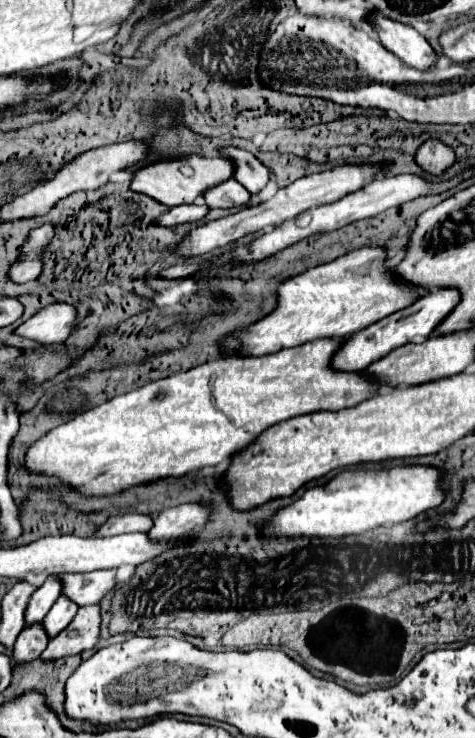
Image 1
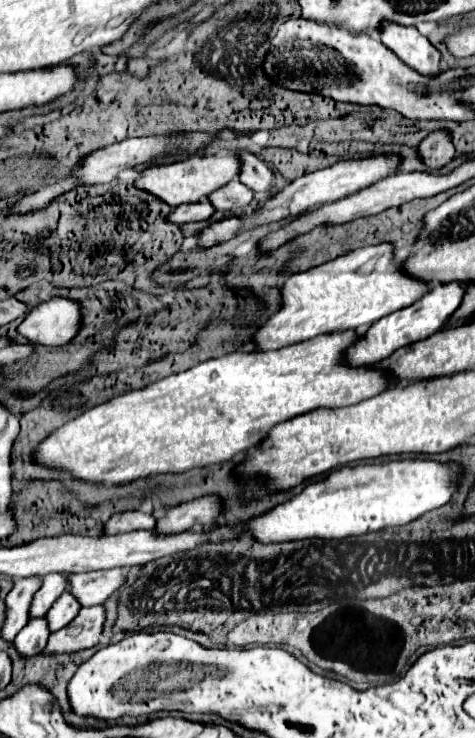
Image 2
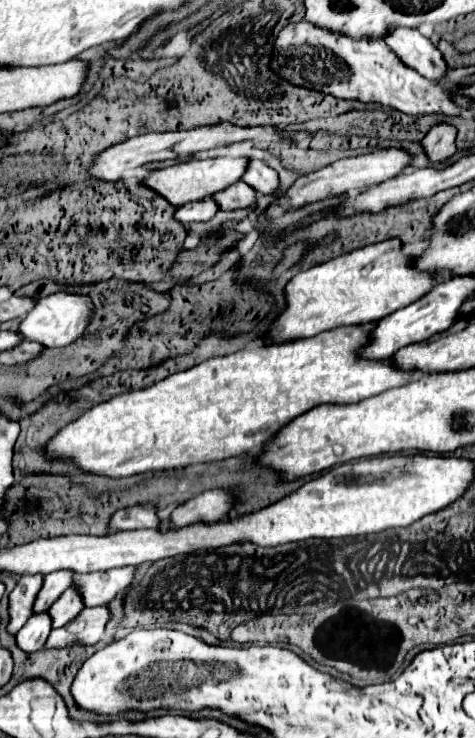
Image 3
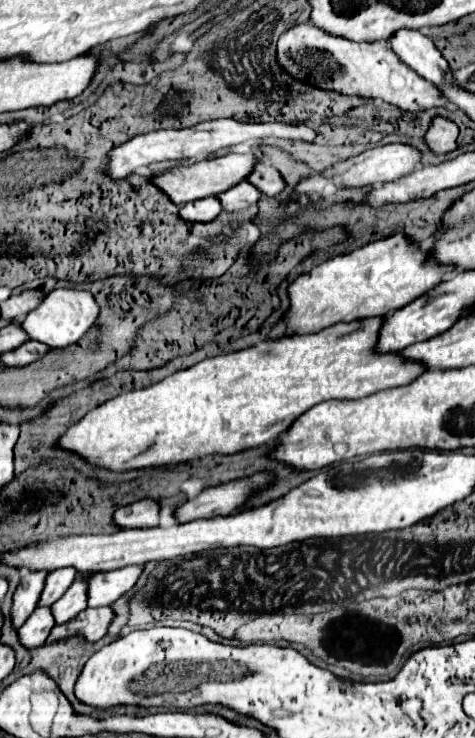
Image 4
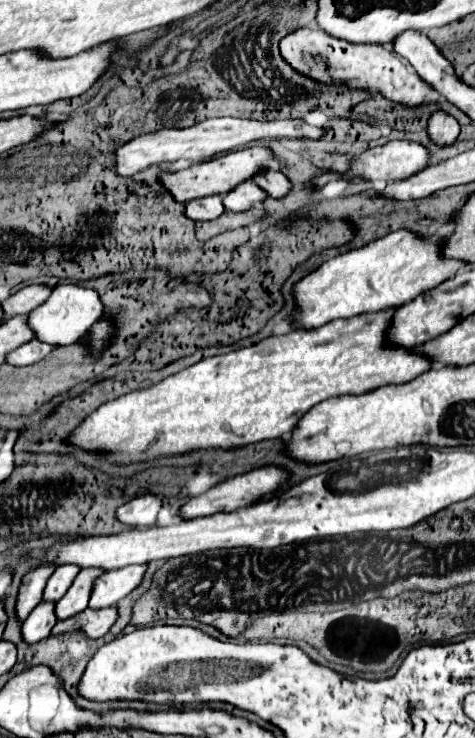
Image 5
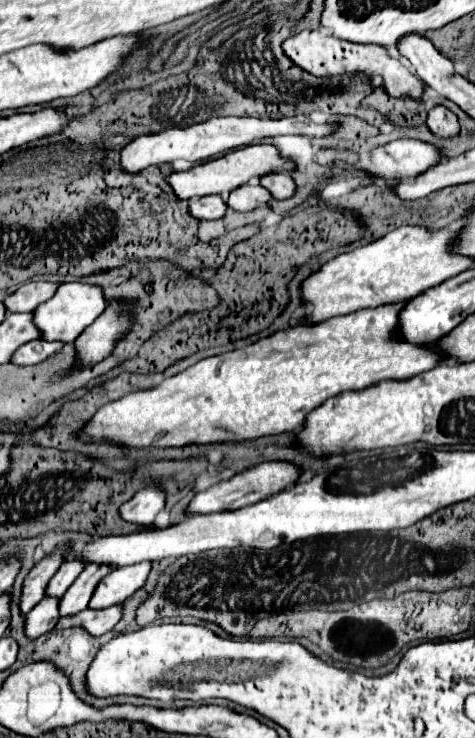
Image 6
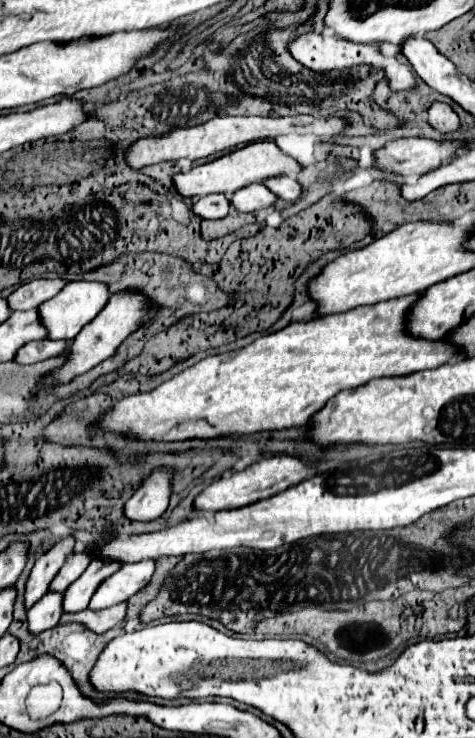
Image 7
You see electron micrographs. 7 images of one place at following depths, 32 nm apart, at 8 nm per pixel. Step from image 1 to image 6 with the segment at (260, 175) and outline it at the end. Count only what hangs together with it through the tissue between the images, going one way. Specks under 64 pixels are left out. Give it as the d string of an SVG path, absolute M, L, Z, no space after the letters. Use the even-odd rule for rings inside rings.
M278 172L278 174L268 174L260 180L260 184L276 198L276 200L286 200L296 194L296 182L292 180L290 174Z

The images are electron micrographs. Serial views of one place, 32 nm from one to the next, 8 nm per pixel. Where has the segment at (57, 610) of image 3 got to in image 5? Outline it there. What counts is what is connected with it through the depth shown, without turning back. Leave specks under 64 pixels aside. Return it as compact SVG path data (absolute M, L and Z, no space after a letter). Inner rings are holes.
M84 568L76 576L76 580L68 588L68 592L56 602L56 616L58 616L58 620L70 618L70 616L82 612L84 608L88 608L88 600L90 600L90 594L92 594L92 586L94 586L94 582L102 574L104 572L100 572L100 568Z

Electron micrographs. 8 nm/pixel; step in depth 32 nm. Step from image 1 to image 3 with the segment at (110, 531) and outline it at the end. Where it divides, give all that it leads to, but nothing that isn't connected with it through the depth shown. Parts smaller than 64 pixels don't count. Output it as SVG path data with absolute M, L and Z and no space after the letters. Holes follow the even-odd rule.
M136 504L130 508L122 508L114 512L110 520L112 532L118 530L136 530L136 528L158 528L160 520L156 516L156 506L146 508L144 504Z

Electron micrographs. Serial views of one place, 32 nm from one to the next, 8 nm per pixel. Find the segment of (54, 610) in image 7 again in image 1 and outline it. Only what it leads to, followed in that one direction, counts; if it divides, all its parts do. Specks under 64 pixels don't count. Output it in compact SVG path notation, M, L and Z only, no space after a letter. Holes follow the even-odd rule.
M30 624L26 626L14 644L14 662L30 662L38 658L48 644L48 636L44 636L44 626Z

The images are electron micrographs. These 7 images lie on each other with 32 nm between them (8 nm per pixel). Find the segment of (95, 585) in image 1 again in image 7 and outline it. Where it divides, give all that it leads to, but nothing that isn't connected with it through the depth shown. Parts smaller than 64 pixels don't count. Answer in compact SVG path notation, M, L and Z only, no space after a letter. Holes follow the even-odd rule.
M140 560L136 564L124 564L118 572L108 576L90 600L90 610L104 610L126 602L138 590L142 590L154 576L156 560Z

